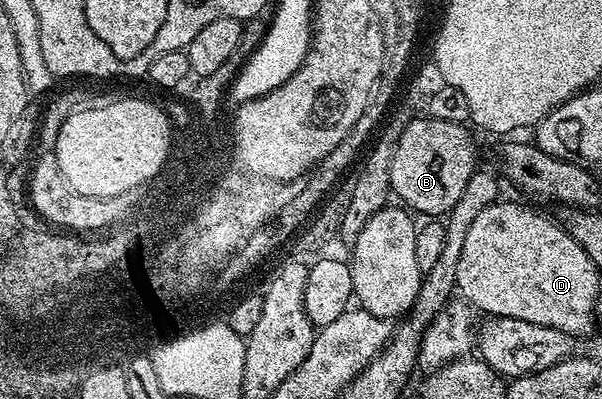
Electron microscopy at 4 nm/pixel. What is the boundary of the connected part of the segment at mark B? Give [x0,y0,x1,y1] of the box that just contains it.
[389,115,477,218]

